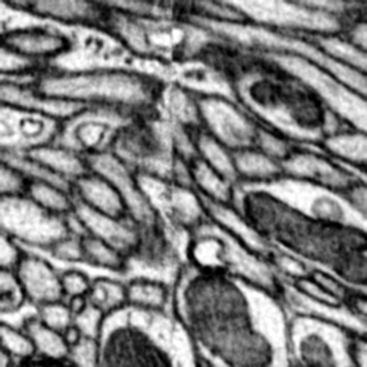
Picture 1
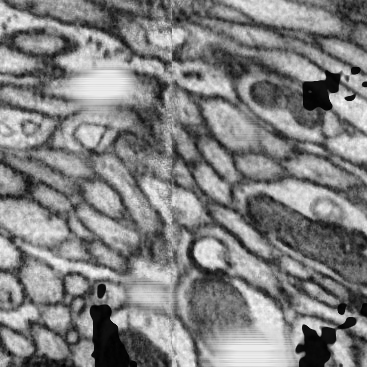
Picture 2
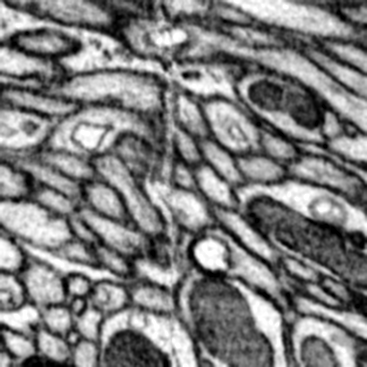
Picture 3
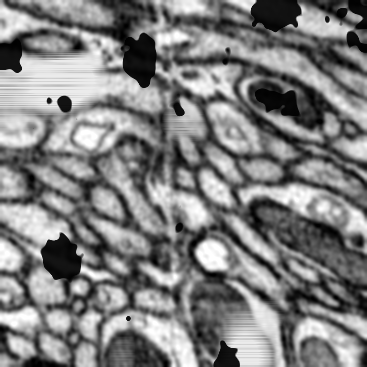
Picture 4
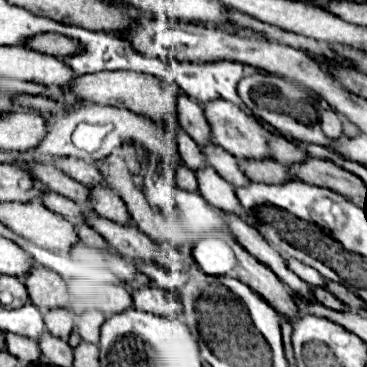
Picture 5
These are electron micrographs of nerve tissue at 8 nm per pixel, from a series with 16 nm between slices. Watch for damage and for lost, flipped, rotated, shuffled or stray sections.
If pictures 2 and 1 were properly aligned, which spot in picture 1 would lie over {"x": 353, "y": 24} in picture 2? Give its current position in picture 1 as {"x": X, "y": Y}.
{"x": 353, "y": 24}

